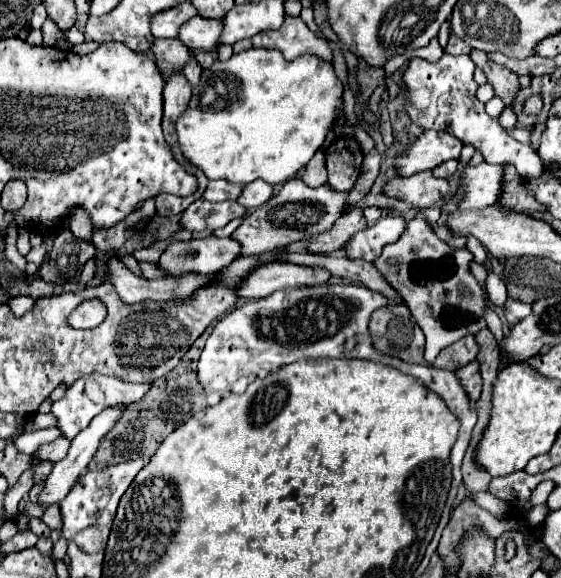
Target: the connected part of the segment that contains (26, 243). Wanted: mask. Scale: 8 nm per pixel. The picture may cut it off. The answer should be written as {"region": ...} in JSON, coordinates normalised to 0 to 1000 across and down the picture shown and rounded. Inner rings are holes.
{"region":[[[39,396],[39,400],[32,403],[32,417],[29,417],[32,438],[36,438],[36,441],[43,441],[43,445],[46,445],[46,441],[50,441],[50,434],[57,431],[57,427],[53,427],[53,413],[50,413],[50,410],[53,410],[53,400],[50,400],[50,396]]]}

